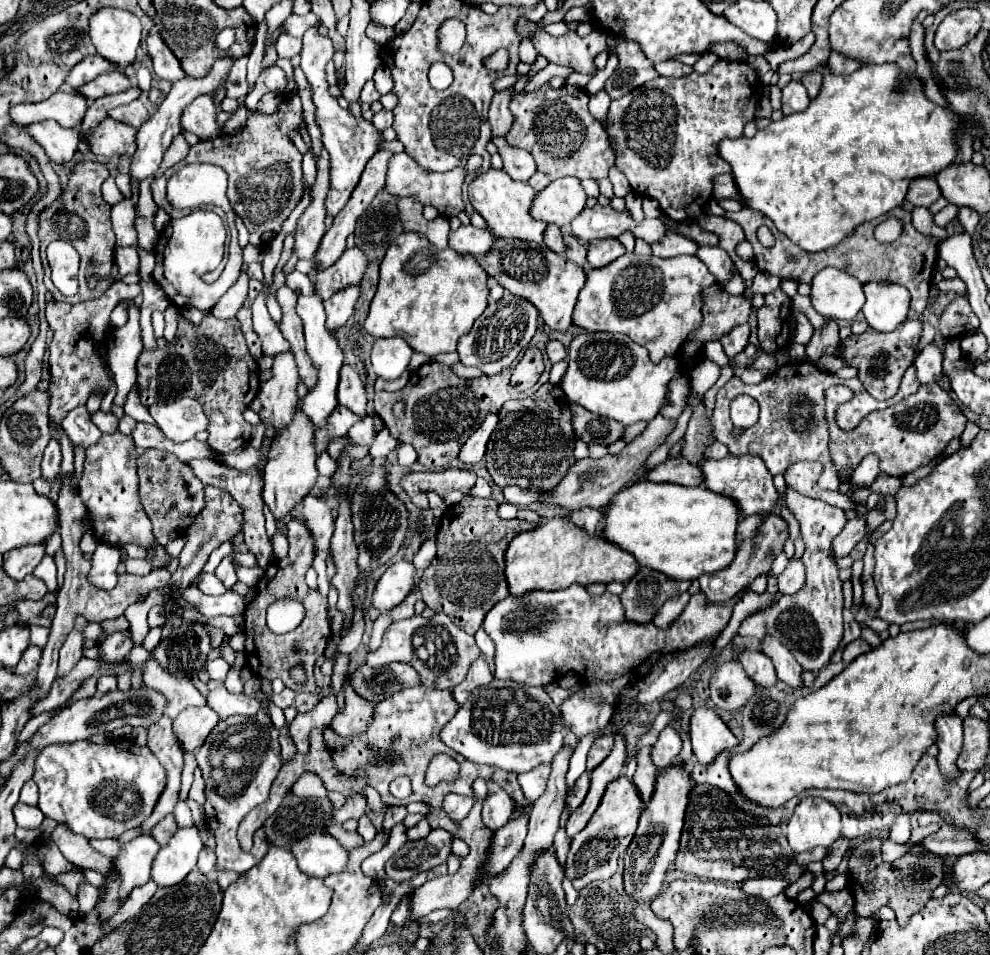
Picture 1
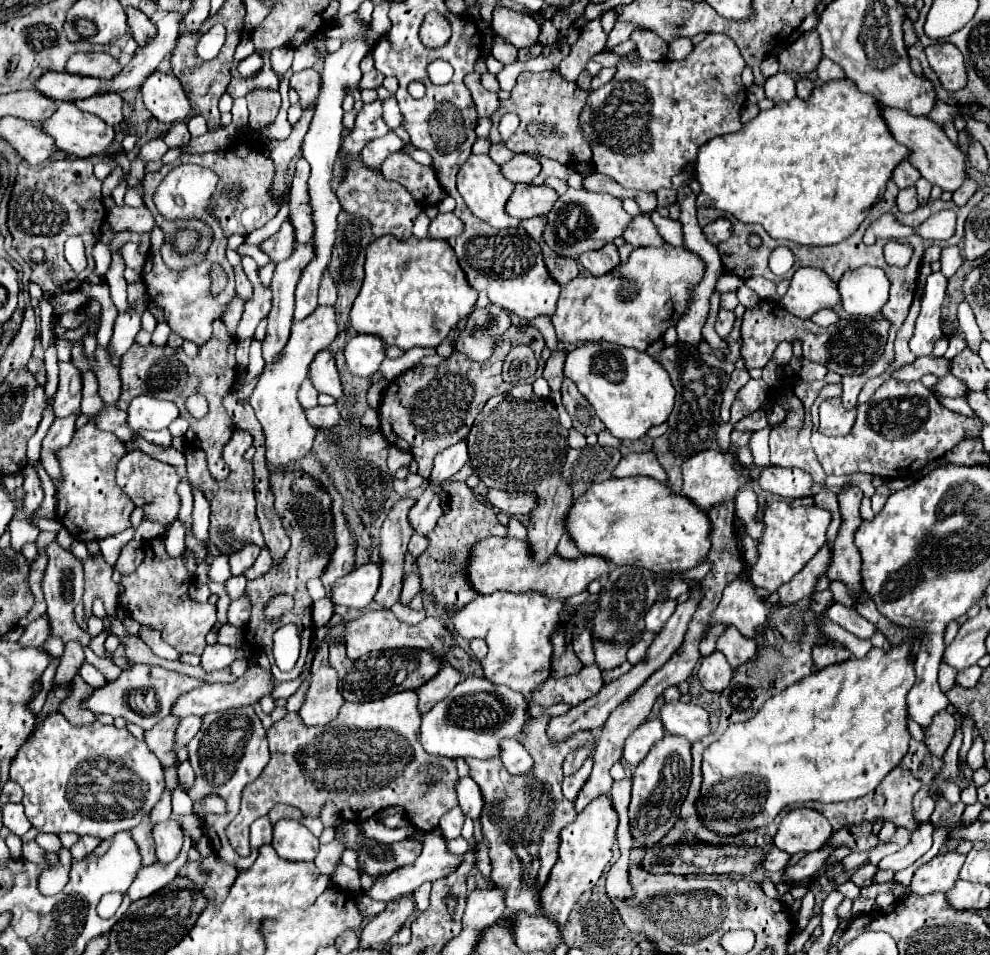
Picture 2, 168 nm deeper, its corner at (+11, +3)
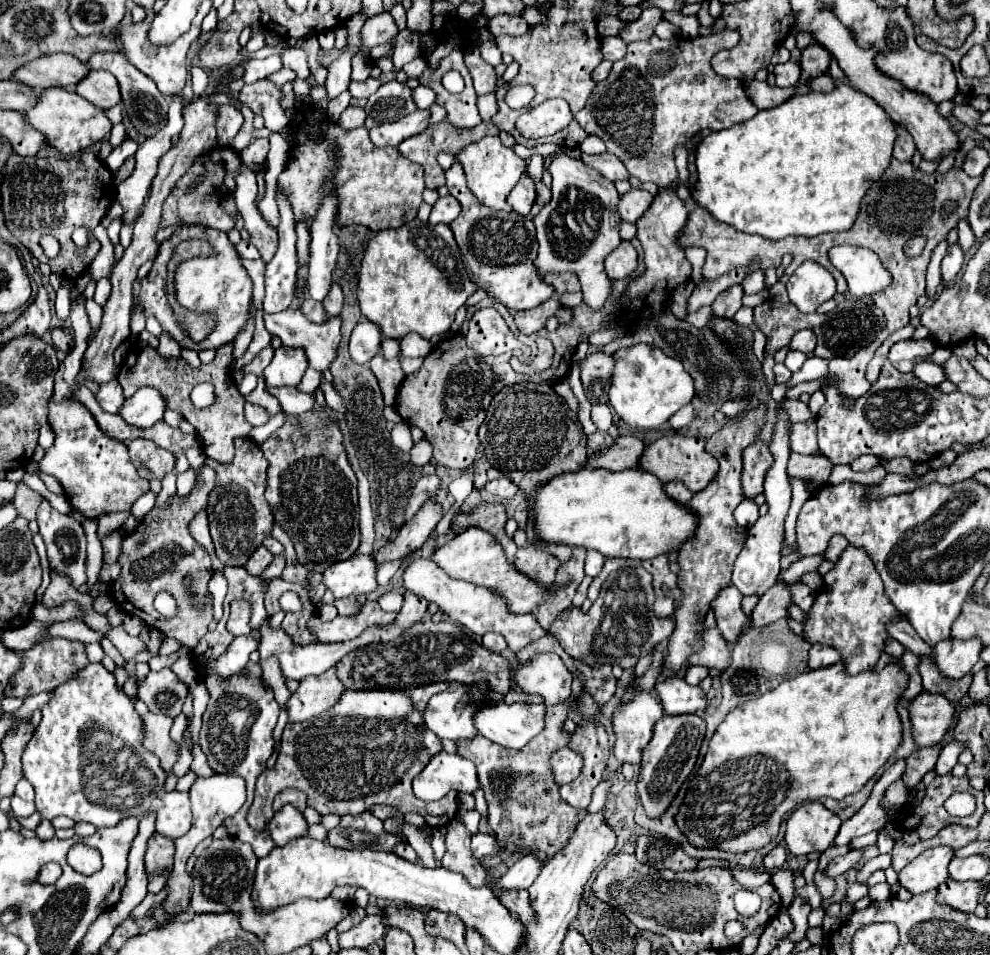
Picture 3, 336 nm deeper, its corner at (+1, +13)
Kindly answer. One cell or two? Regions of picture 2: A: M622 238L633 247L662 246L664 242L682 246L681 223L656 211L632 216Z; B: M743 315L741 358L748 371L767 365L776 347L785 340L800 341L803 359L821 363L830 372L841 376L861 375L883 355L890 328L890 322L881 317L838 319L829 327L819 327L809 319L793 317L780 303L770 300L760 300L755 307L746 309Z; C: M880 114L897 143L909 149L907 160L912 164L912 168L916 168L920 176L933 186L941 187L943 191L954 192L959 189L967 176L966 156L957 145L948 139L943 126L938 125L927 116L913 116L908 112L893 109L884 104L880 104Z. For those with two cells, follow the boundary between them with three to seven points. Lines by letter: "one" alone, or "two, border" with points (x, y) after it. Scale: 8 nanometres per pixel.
A: two, border (649, 214), (656, 232), (665, 241)
B: one
C: one

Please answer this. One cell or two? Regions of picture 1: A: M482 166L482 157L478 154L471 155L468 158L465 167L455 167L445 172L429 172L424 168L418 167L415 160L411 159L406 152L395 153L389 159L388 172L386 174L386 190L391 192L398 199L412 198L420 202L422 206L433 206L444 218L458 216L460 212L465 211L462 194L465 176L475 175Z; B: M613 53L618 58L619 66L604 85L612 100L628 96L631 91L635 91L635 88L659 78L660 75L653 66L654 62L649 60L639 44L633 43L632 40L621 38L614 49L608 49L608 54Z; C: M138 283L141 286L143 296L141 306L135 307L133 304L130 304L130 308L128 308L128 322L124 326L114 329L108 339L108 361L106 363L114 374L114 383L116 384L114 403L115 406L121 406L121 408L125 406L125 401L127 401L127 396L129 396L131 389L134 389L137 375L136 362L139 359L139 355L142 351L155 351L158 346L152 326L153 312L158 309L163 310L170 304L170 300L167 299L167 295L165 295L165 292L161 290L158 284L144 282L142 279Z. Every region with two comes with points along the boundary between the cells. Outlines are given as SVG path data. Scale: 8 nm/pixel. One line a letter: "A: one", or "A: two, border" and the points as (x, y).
A: one
B: one
C: two, border (139, 307), (138, 324), (143, 350)

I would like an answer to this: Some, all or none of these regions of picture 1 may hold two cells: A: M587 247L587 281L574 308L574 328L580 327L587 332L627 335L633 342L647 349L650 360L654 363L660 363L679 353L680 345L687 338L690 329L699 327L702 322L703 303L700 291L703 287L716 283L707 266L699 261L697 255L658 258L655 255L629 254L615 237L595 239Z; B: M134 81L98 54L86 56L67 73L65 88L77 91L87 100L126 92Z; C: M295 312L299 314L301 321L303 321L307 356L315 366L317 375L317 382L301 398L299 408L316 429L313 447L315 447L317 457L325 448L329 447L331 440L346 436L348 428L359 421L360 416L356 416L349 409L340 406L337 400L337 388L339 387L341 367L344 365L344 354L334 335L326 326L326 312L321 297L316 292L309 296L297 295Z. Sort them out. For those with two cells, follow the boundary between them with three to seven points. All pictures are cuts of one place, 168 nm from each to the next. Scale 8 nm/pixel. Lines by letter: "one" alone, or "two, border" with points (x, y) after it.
A: two, border (625, 252), (622, 256), (605, 266), (587, 266)
B: two, border (115, 69), (109, 69), (100, 73), (75, 90)
C: two, border (338, 404), (326, 418), (326, 421), (316, 429)

